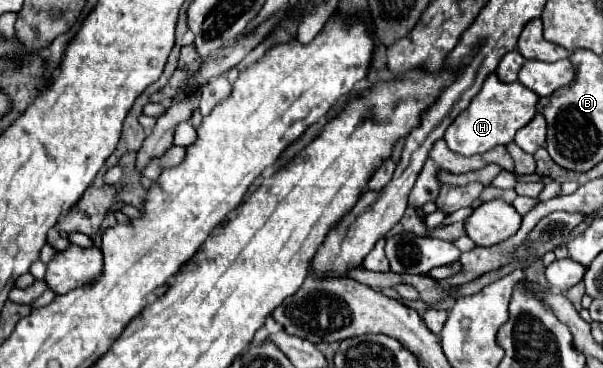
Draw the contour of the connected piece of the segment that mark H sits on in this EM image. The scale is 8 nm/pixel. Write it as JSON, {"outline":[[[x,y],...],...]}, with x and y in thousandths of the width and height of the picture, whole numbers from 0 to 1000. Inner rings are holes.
{"outline":[[[813,201],[799,234],[799,245],[783,266],[779,288],[743,342],[736,380],[743,397],[766,418],[766,424],[786,424],[799,418],[826,391],[842,391],[852,380],[852,364],[859,348],[872,342],[886,310],[889,310],[892,255],[882,245],[872,245],[862,223],[829,223],[823,201]]]}

